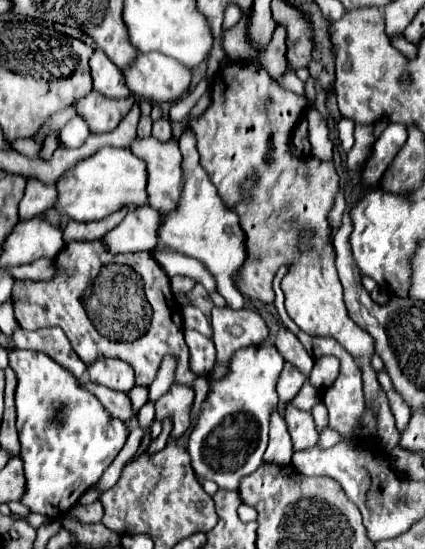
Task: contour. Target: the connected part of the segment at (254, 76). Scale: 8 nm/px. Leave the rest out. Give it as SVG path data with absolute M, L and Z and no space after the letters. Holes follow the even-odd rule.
M258 62L226 64L218 80L222 82L224 94L212 94L212 104L206 112L186 120L186 128L196 136L196 148L204 160L204 170L224 206L240 216L240 226L246 234L248 262L244 262L238 274L240 292L254 300L272 302L272 278L282 264L290 264L288 274L282 278L282 292L290 318L312 336L332 336L354 356L356 366L362 370L366 406L376 414L378 442L390 452L398 446L402 434L394 424L388 398L370 366L370 358L374 356L372 336L348 316L342 284L334 266L334 248L330 244L326 214L338 192L338 172L334 162L320 162L318 158L302 162L288 154L292 128L302 110L306 112L308 108L306 98L282 90ZM250 172L260 176L260 184L256 186L256 196L244 200L240 196L240 178ZM304 232L312 234L304 236Z

